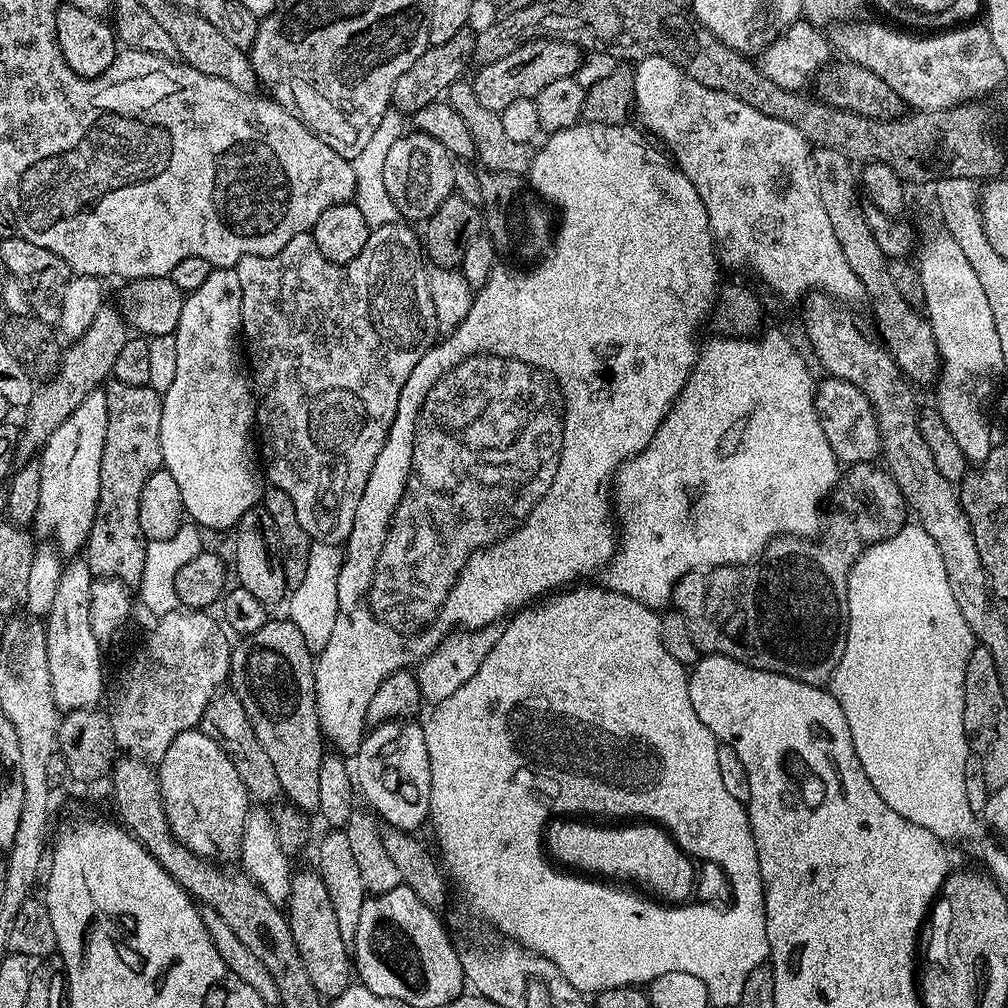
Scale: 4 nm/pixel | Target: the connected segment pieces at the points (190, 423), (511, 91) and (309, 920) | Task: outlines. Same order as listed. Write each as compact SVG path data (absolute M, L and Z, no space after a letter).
M213 268L210 278L206 278L206 282L198 286L198 290L185 295L182 318L178 318L175 331L178 366L175 367L174 382L162 393L164 467L170 474L174 474L178 490L182 490L185 513L204 530L235 529L242 514L257 507L262 496L262 476L258 471L258 452L254 447L256 402L252 385L246 375L246 364L242 359L241 306L242 286L238 286L235 268Z
M531 40L526 46L518 46L514 54L506 54L506 58L498 58L494 62L483 65L476 80L471 81L472 92L486 110L502 113L510 102L531 100L550 82L558 82L558 78L576 76L580 68L582 50L576 44L565 40Z
M297 871L292 878L292 894L286 905L290 934L298 946L298 954L306 966L306 975L314 982L314 990L325 998L342 994L354 983L354 960L350 955L349 941L338 934L338 921L334 919L334 906L330 894L326 894L326 882L322 882L319 871Z

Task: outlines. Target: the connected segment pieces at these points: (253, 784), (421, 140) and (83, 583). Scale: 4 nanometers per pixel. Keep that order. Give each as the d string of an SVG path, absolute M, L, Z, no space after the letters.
M217 692L216 697L206 706L198 728L214 742L218 742L218 746L222 746L222 750L234 762L234 770L238 770L238 778L242 778L253 801L276 802L281 799L282 793L274 762L270 762L266 750L262 750L262 742L258 742L258 734L254 734L254 726L250 726L250 718L246 718L246 710L242 710L242 702L238 702L235 692Z
M412 130L390 146L382 178L386 178L386 190L390 190L397 213L405 221L424 222L434 214L434 210L438 210L438 206L442 206L442 202L446 202L448 196L453 195L454 157L438 139L428 133Z
M72 558L63 565L63 572L58 580L54 602L44 624L46 634L46 666L50 666L50 694L54 694L54 706L57 713L63 714L97 707L104 692L104 668L100 665L101 641L94 638L94 630L90 630L90 586L93 582L92 571L87 559Z

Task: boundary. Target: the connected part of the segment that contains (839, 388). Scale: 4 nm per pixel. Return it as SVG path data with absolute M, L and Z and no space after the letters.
M833 376L824 378L816 384L814 411L820 419L820 431L841 465L870 464L881 455L876 415L870 406L870 398L866 398L858 386Z

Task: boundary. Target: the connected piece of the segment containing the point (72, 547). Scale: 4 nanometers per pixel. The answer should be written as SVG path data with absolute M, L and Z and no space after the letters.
M97 390L86 394L82 406L50 434L38 456L41 470L38 508L35 527L49 532L51 543L65 557L72 558L88 543L90 526L94 522L100 471L102 470L102 446L106 438L106 394Z

